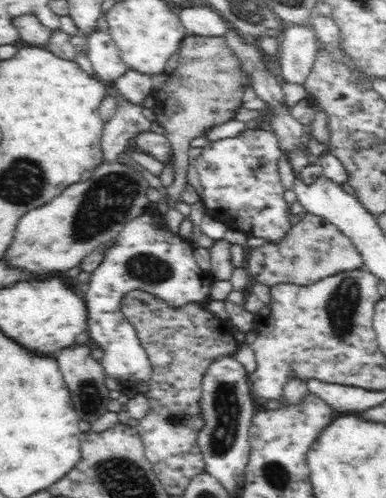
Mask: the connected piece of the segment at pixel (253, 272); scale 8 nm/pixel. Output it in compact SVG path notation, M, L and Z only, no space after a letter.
M306 213L278 244L262 243L245 253L245 269L249 277L269 287L276 284L310 285L336 273L364 267L361 254L342 230L325 217Z

